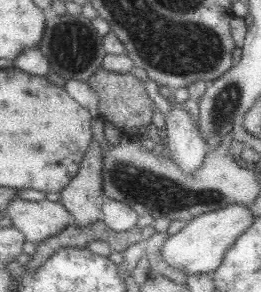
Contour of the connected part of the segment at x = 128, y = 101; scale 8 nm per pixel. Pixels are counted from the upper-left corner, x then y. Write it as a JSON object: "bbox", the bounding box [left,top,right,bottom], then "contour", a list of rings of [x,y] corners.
{"bbox":[87,68,153,135],"contour":[[[103,68],[95,71],[95,74],[87,81],[99,96],[98,115],[105,121],[114,123],[125,135],[135,135],[135,130],[146,125],[152,125],[153,104],[144,82],[132,73],[117,74]]]}

